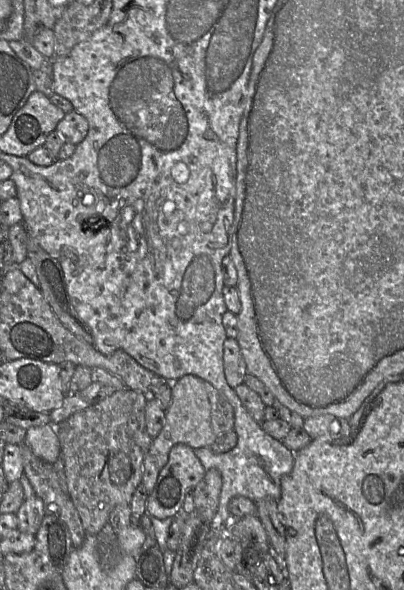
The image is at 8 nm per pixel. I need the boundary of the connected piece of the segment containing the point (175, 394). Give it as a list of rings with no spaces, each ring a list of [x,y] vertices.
[[[185,375],[171,383],[172,401],[165,410],[165,424],[149,449],[159,470],[167,464],[173,446],[186,444],[193,449],[210,448],[216,441],[217,436],[211,427],[211,405],[204,383],[202,378],[194,375]]]

